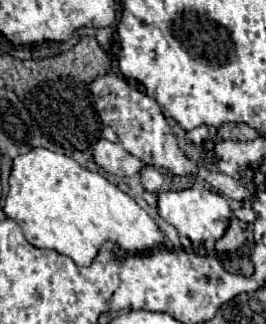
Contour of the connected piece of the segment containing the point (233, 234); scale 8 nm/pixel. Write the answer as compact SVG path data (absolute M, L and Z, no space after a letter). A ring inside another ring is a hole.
M232 218L226 234L216 242L216 250L218 250L218 252L238 250L238 248L246 242L246 228L248 228L248 226L246 226L244 222L240 222L238 218Z

